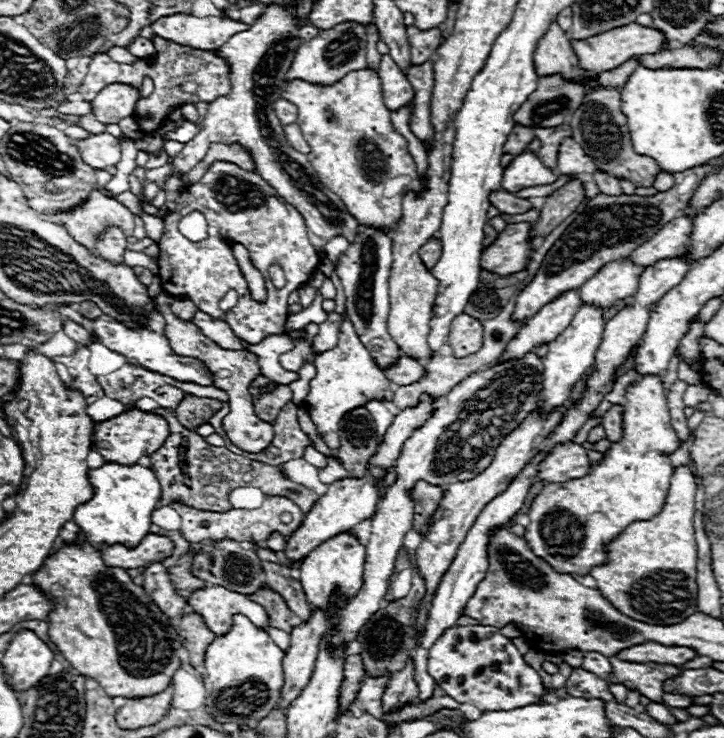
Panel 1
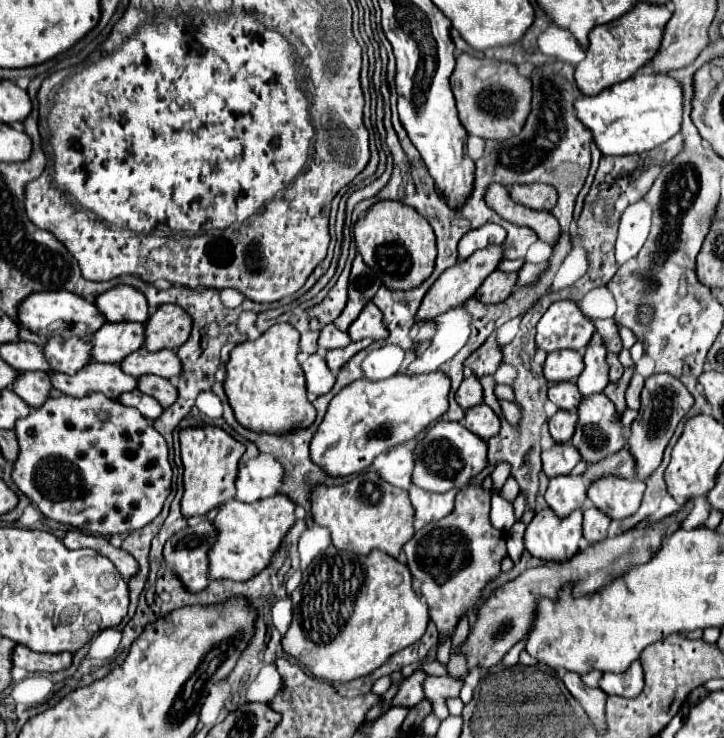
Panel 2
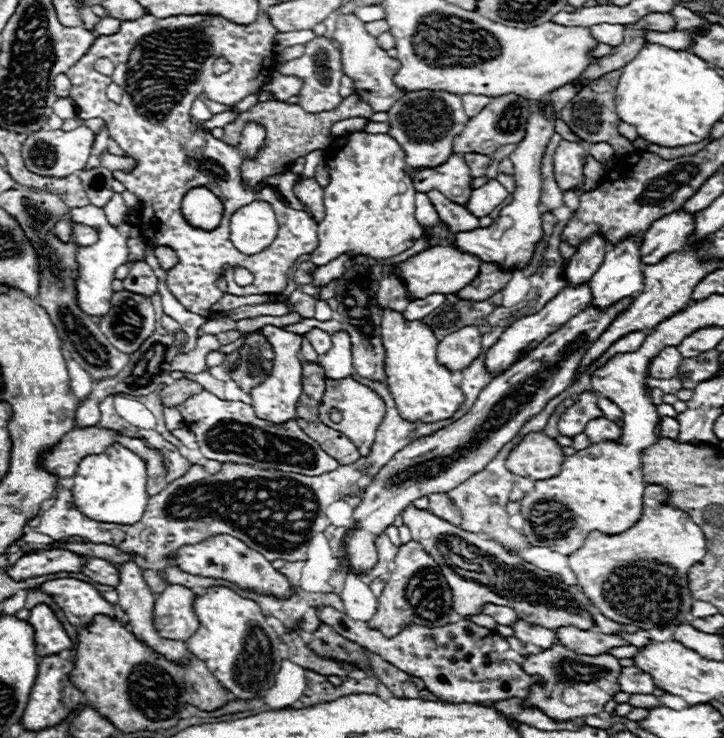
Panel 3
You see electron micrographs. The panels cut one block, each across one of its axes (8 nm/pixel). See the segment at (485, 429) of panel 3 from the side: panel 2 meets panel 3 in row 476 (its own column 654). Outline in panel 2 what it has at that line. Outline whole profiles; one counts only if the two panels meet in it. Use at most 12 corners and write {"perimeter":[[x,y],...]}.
{"perimeter":[[672,374],[646,378],[630,452],[648,478],[694,396]]}

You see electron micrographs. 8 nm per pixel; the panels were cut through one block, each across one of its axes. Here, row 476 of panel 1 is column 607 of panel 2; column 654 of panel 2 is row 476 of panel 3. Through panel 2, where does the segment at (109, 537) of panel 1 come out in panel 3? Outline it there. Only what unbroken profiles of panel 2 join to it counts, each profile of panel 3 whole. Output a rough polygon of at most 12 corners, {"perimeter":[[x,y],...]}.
{"perimeter":[[114,442],[82,458],[74,502],[98,522],[146,512],[146,464]]}

